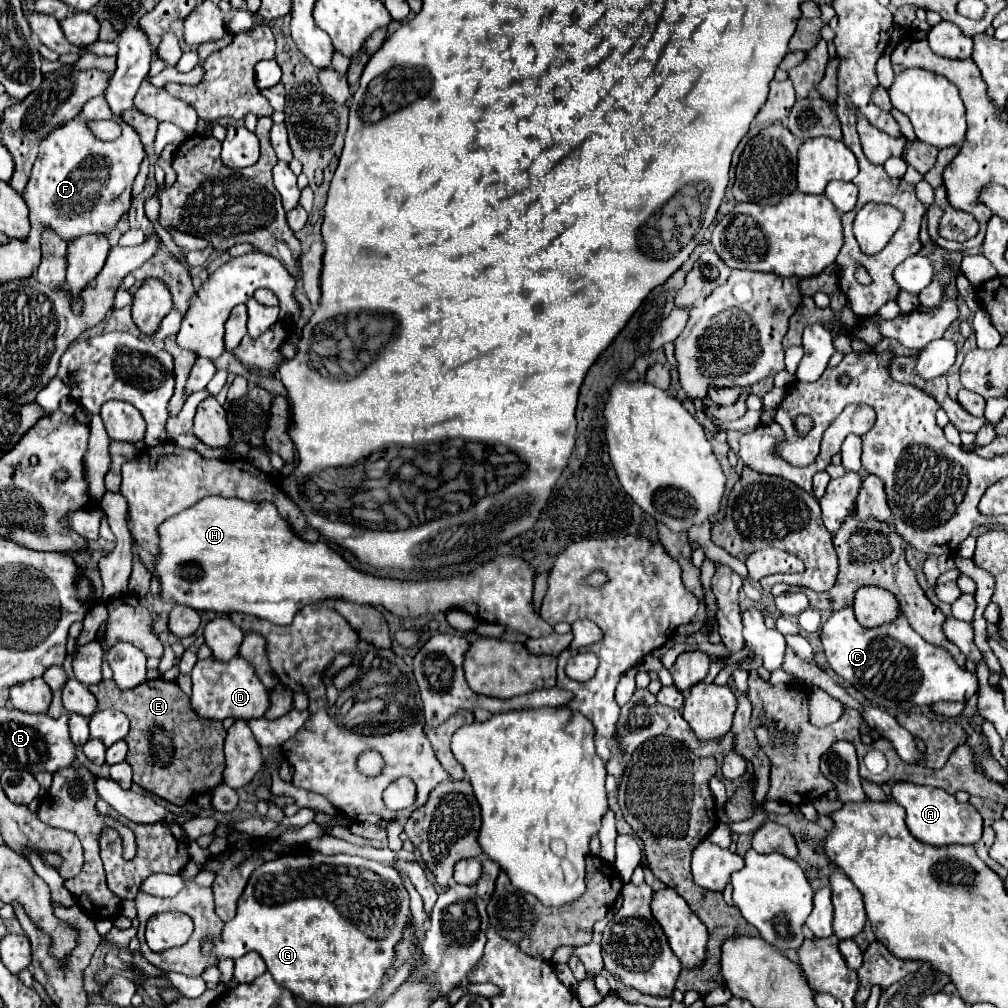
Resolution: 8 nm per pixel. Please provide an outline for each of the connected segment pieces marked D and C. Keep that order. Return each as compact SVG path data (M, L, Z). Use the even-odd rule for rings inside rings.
M241 656L231 658L229 662L221 662L215 658L207 660L197 660L191 672L193 678L193 696L191 696L191 706L195 712L203 718L213 718L213 720L225 720L225 718L261 718L265 716L269 708L269 694L261 680L255 674L255 668L251 662L247 662Z
M845 606L831 612L829 620L821 626L821 642L829 666L847 682L855 684L871 704L881 708L909 710L923 704L969 700L979 688L977 674L959 666L945 648L923 640L903 612L895 622L865 628L857 622L853 606Z

